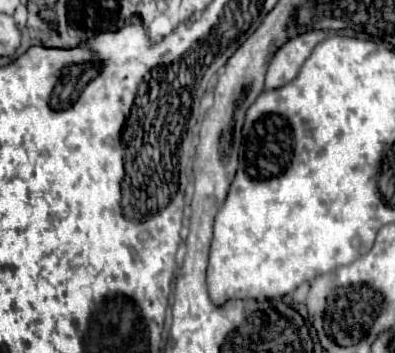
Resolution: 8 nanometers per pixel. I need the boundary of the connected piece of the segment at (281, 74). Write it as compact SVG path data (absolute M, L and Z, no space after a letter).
M310 30L304 34L298 34L296 38L290 38L280 50L276 50L274 58L270 60L268 74L266 74L266 88L278 88L288 82L292 82L306 62L306 58L312 54L314 46L326 38L324 30Z

